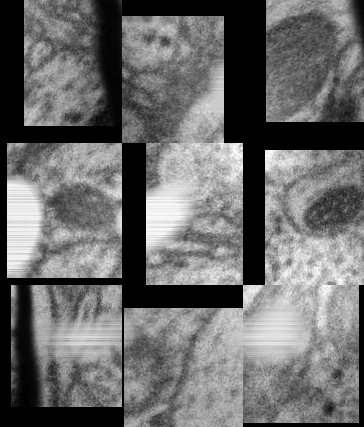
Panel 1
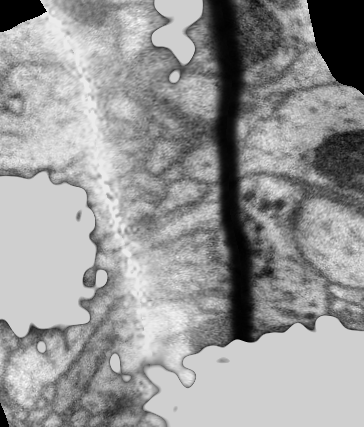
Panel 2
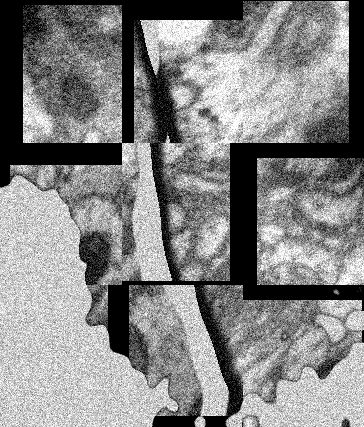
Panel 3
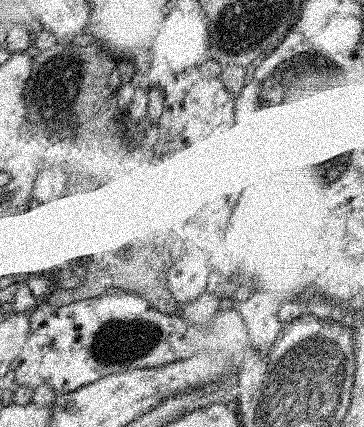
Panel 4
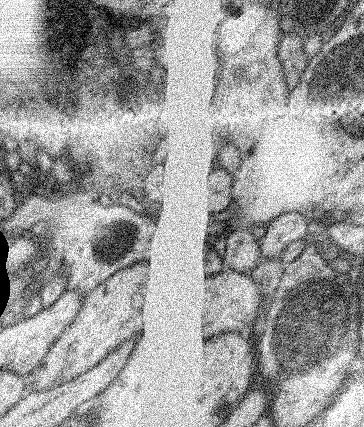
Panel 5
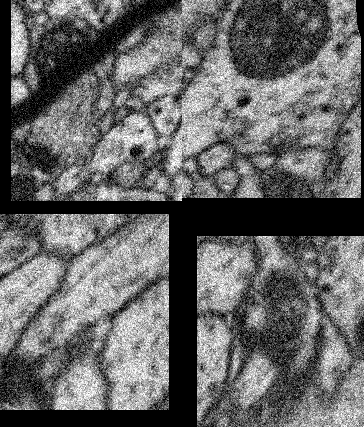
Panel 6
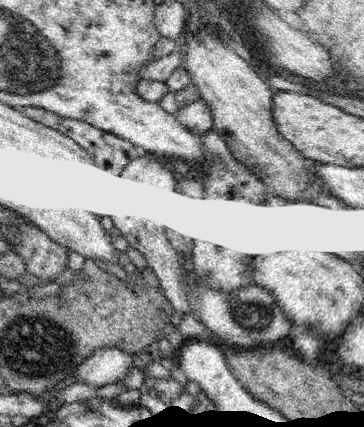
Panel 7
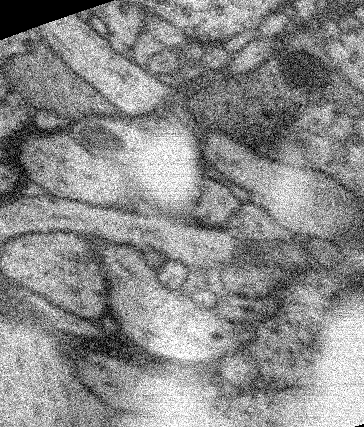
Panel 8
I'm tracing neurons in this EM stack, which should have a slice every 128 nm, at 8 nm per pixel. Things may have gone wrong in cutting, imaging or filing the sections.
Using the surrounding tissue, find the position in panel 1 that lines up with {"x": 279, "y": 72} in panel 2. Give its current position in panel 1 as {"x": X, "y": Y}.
{"x": 87, "y": 370}

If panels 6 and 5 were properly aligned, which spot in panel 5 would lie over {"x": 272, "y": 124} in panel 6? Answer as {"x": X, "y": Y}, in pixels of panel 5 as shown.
{"x": 336, "y": 194}

